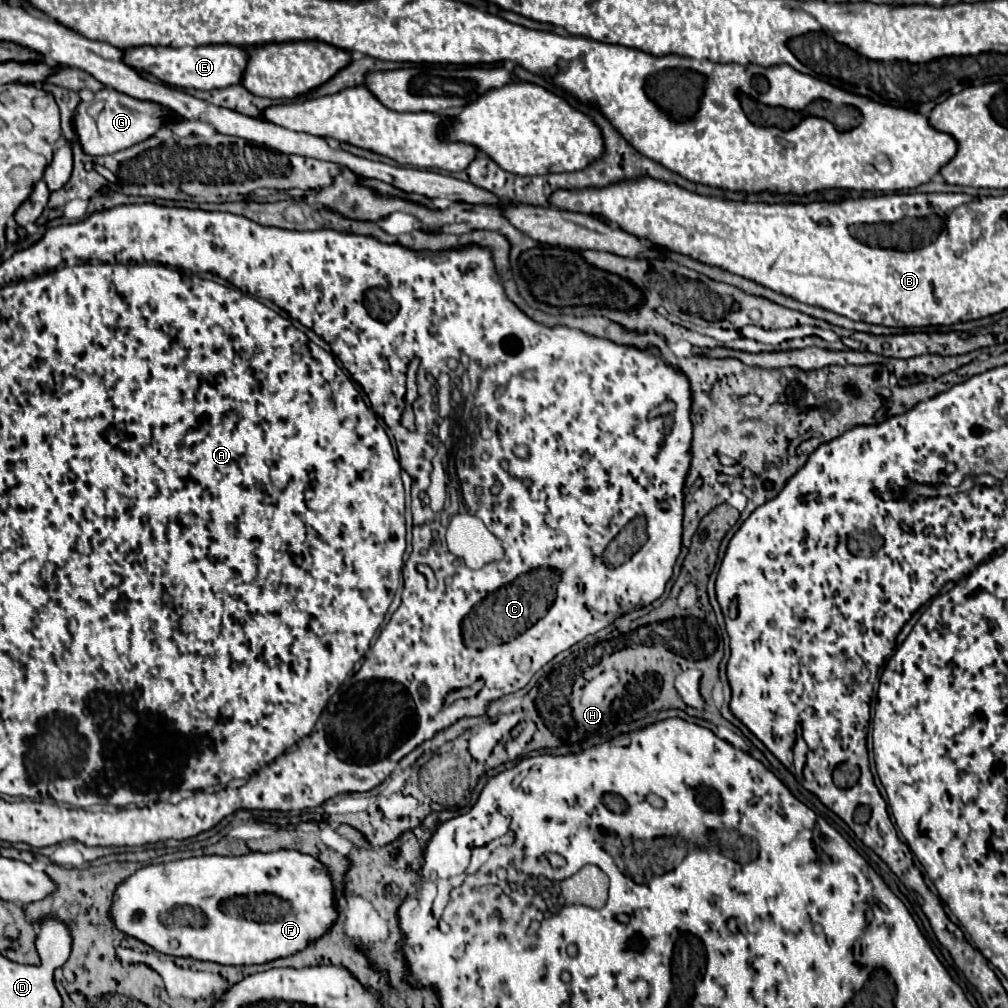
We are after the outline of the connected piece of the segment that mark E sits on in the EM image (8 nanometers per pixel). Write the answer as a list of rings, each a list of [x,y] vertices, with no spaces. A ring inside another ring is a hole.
[[[201,45],[201,47],[137,47],[133,53],[125,53],[125,63],[137,71],[149,71],[163,83],[183,89],[221,89],[237,85],[243,79],[249,63],[249,53],[235,45]]]

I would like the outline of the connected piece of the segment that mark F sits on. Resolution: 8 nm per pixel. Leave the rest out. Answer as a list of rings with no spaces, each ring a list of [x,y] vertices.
[[[299,851],[247,853],[241,857],[203,855],[141,867],[117,887],[111,915],[117,929],[161,953],[219,965],[263,965],[291,957],[321,939],[339,917],[331,871],[319,859]]]

